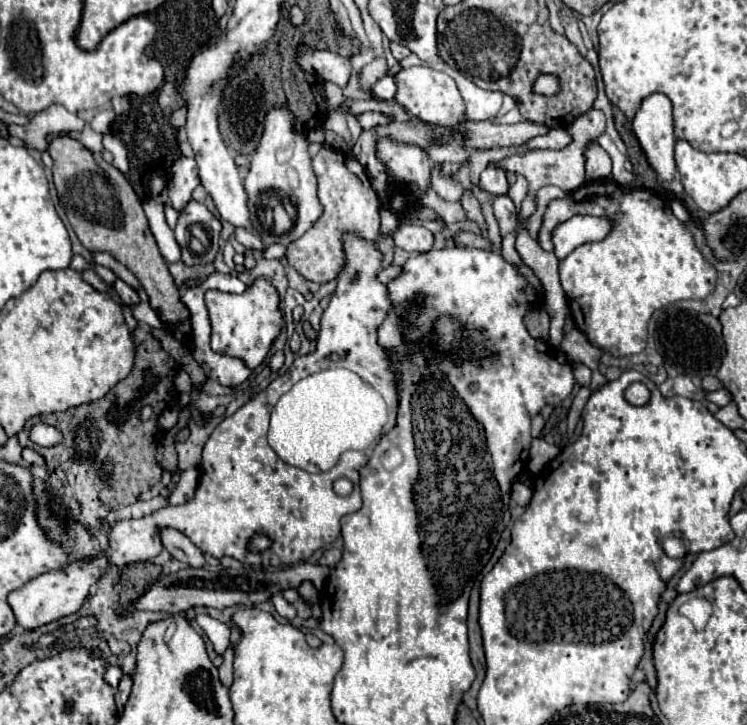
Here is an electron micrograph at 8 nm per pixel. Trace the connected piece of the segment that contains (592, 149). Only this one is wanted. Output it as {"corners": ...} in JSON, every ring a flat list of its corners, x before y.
{"corners":[[591,141,585,149,585,179,589,181,611,181,611,157,601,149,597,141]]}

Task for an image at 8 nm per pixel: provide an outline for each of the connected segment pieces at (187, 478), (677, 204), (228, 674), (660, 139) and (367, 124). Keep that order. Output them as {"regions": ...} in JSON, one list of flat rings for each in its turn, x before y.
{"regions":[[[187,469,181,473,179,483,175,487,175,491,169,495,169,503,171,505,181,505,185,501,189,501,197,489,197,481,199,481,199,471,197,469]],[[673,199,671,201,671,211,673,211,673,215,683,223,683,225,687,225,689,223,689,213,687,213,687,209,685,209,685,205,681,203,681,201,677,201,677,199]],[[229,647,223,655,223,665,219,667,219,679,225,687,231,687,231,681,233,681,233,647]],[[661,93,647,97,633,119,633,133,657,177,671,183,677,171,673,159,675,135,671,101,667,101]],[[363,113,357,117,357,121,363,129,371,129,375,125,383,125,383,121,387,121,387,117,383,117,381,113]]]}

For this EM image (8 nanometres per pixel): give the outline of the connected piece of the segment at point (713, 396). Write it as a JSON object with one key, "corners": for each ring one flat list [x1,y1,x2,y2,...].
{"corners":[[724,388,714,392,705,392,705,398,706,400,717,404,719,407,723,407,731,401,731,395]]}

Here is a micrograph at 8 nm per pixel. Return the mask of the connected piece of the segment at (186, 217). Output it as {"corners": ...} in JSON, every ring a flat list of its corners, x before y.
{"corners":[[189,201,179,215,175,239,185,265,207,265,219,251,221,221,197,201]]}

